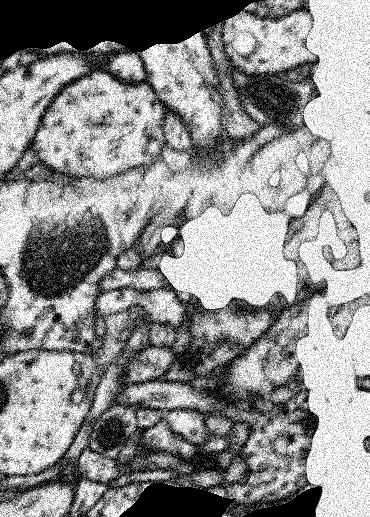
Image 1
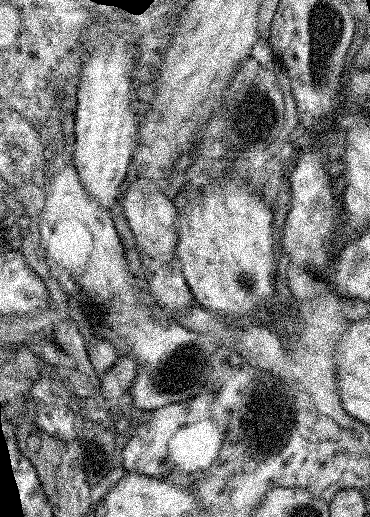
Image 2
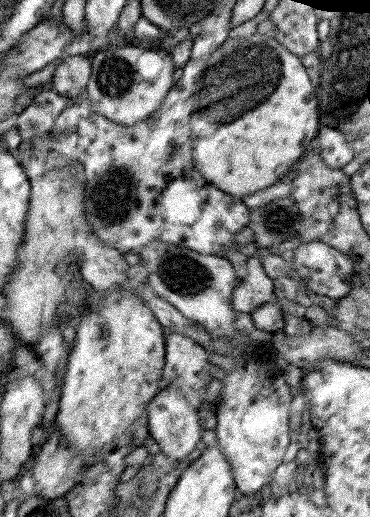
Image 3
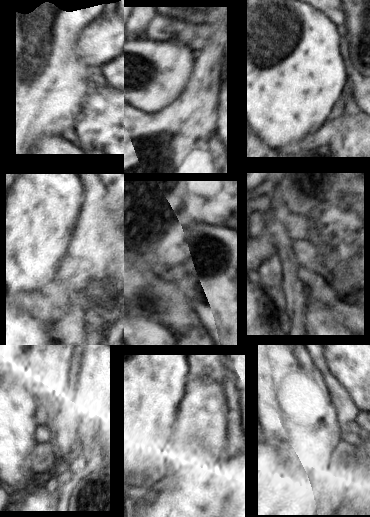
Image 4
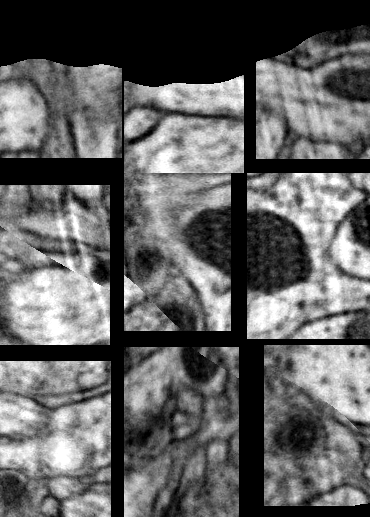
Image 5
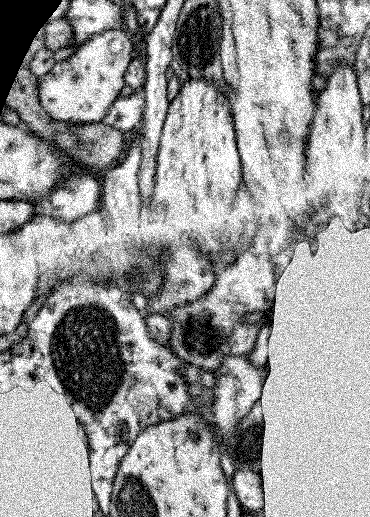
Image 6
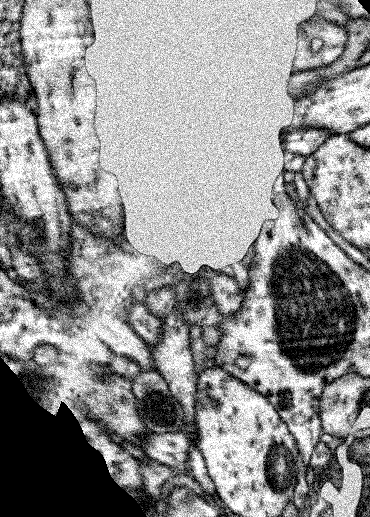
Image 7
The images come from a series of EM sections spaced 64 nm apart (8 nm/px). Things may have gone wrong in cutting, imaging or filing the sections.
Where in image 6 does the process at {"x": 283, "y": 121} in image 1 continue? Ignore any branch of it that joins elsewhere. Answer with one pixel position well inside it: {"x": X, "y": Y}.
{"x": 126, "y": 113}

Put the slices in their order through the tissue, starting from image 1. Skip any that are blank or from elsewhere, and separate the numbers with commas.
1, 7, 6, 5, 4, 2, 3

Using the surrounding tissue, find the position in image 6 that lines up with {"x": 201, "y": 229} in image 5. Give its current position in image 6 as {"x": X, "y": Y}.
{"x": 85, "y": 315}

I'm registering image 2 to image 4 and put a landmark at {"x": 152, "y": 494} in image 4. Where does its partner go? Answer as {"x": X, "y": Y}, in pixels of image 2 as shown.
{"x": 197, "y": 151}

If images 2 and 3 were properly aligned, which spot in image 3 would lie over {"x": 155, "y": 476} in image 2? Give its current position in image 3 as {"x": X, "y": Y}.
{"x": 215, "y": 187}

